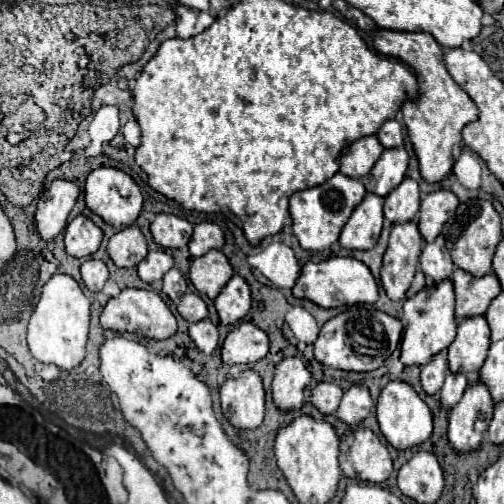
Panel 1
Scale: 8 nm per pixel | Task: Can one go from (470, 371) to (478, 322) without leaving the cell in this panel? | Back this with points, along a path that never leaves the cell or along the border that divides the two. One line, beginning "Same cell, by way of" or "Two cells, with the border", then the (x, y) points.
Same cell, by way of (478, 337)

